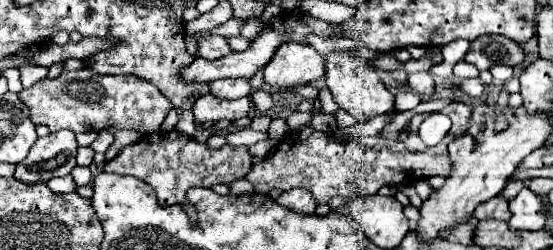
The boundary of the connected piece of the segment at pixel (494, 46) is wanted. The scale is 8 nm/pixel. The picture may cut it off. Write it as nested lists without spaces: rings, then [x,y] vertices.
[[[486,36],[470,44],[464,62],[474,64],[478,70],[488,70],[494,64],[518,66],[524,62],[524,50],[522,46],[514,46],[514,42],[510,42],[508,38]]]

